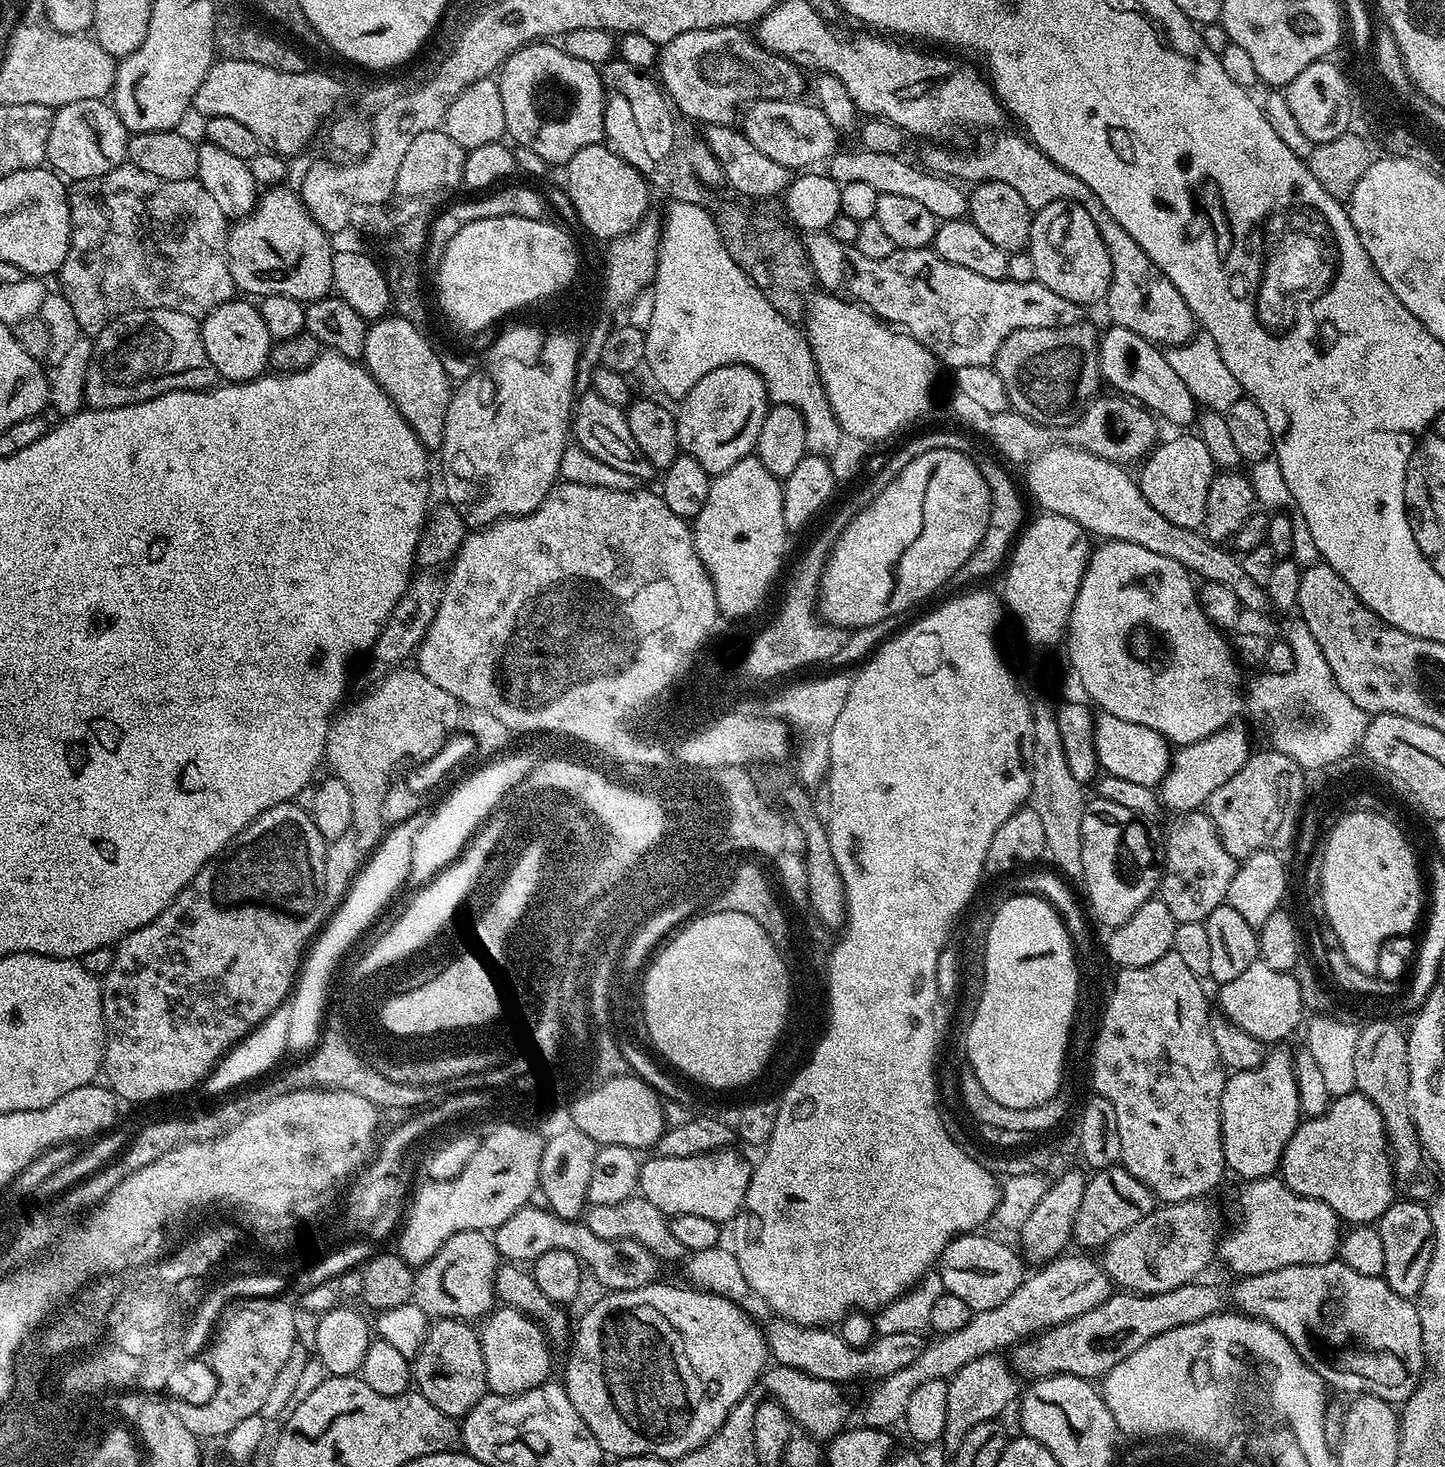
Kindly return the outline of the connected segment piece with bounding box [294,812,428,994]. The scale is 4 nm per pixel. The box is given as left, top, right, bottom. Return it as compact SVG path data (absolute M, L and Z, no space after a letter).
M419 812L393 827L383 837L379 847L368 858L370 860L367 859L356 873L356 878L348 888L342 903L331 913L323 928L317 933L316 939L309 945L304 963L301 964L300 975L294 985L295 989L304 990L304 994L318 994L318 990L320 992L331 991L332 984L330 982L346 952L373 924L403 884L405 886L409 881L415 840L427 819L425 813Z

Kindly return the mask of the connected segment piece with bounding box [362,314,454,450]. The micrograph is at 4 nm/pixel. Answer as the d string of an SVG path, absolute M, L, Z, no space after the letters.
M397 314L373 320L368 324L362 363L374 382L378 382L378 386L382 386L382 390L394 402L402 418L406 418L424 447L439 450L444 441L446 410L450 406L454 384L446 374L441 353L432 349L431 342L424 334Z

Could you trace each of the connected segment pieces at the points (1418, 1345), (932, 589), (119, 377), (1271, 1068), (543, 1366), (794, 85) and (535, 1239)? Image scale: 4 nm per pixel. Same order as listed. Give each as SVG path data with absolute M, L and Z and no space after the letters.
M1339 1259L1330 1261L1329 1264L1303 1264L1302 1266L1286 1266L1282 1270L1270 1270L1266 1274L1257 1276L1245 1276L1235 1281L1237 1284L1232 1288L1231 1307L1237 1313L1245 1316L1252 1316L1256 1320L1265 1320L1270 1326L1274 1326L1283 1336L1288 1339L1290 1346L1324 1380L1329 1389L1341 1388L1344 1392L1351 1394L1367 1394L1382 1398L1387 1404L1393 1406L1403 1405L1405 1400L1410 1398L1420 1386L1420 1381L1426 1371L1426 1361L1424 1359L1424 1343L1422 1342L1422 1326L1420 1325L1419 1307L1409 1297L1394 1294L1390 1286L1379 1276L1367 1276L1358 1274L1358 1270L1350 1270L1350 1266L1341 1264Z
M939 448L914 458L910 462L910 466L906 466L906 470L902 470L902 474L898 474L898 478L894 478L894 482L890 482L883 488L878 494L878 498L874 498L869 504L863 505L852 517L850 523L844 525L844 531L835 537L834 543L831 545L828 561L824 564L824 572L820 576L818 612L825 624L831 624L832 627L841 630L855 630L870 627L872 624L888 617L899 617L899 612L904 612L907 608L914 607L919 600L934 595L956 571L959 573L963 569L964 563L970 558L970 554L974 554L978 542L982 542L990 518L990 490L988 484L984 481L981 465L976 465L967 456L968 454L967 451L959 448Z
M139 308L110 321L92 345L92 357L86 370L85 405L89 409L121 408L153 400L167 392L213 387L218 380L216 367L214 362L210 362L210 354L206 354L200 326L201 321L197 317L169 308Z
M1276 1046L1252 1072L1232 1072L1224 1081L1220 1103L1224 1163L1229 1173L1237 1172L1245 1181L1261 1180L1279 1169L1282 1154L1302 1123L1293 1059L1291 1051Z
M500 1306L488 1312L480 1325L478 1333L485 1359L487 1391L491 1395L517 1396L549 1383L551 1376L548 1375L552 1372L550 1341L544 1329L528 1313Z
M740 26L690 30L659 49L656 72L681 117L700 120L704 126L729 124L736 108L758 100L795 100L801 95L805 73L791 60L764 51L744 32Z
M529 1204L500 1224L492 1239L499 1255L512 1262L531 1262L547 1250L568 1250L581 1260L607 1291L641 1288L642 1285L655 1283L659 1277L659 1260L640 1243L633 1240L614 1241L598 1238L583 1221L563 1219L549 1209L538 1209Z

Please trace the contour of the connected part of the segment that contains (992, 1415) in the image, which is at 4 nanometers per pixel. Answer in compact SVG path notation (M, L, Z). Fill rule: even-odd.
M993 1354L974 1358L962 1366L953 1376L948 1377L946 1390L946 1428L943 1443L949 1446L959 1444L974 1426L987 1420L996 1420L1008 1407L1017 1403L1022 1392L1022 1380L1012 1370L1012 1365L1003 1355Z

